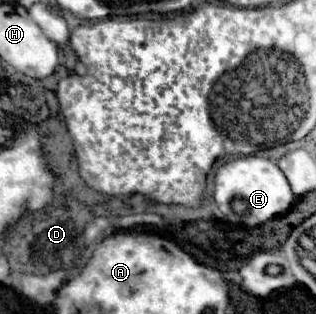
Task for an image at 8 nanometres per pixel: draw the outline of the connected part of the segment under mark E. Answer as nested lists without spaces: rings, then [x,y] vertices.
[[[242,156],[222,164],[214,174],[214,200],[220,212],[232,224],[258,226],[268,222],[270,218],[284,214],[294,204],[294,194],[282,170],[260,156]]]

